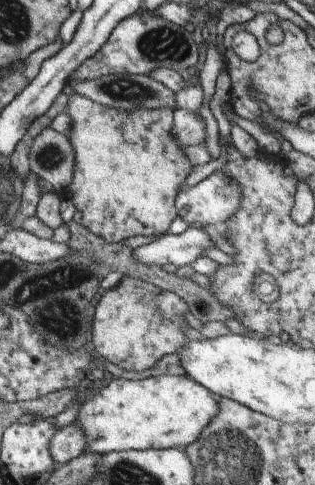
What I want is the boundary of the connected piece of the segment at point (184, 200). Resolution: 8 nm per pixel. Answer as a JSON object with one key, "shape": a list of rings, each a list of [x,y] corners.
{"shape":[[[223,170],[215,171],[197,182],[195,186],[181,185],[181,192],[176,196],[177,216],[187,225],[220,227],[239,208],[239,202],[241,202],[239,186],[231,182]]]}

